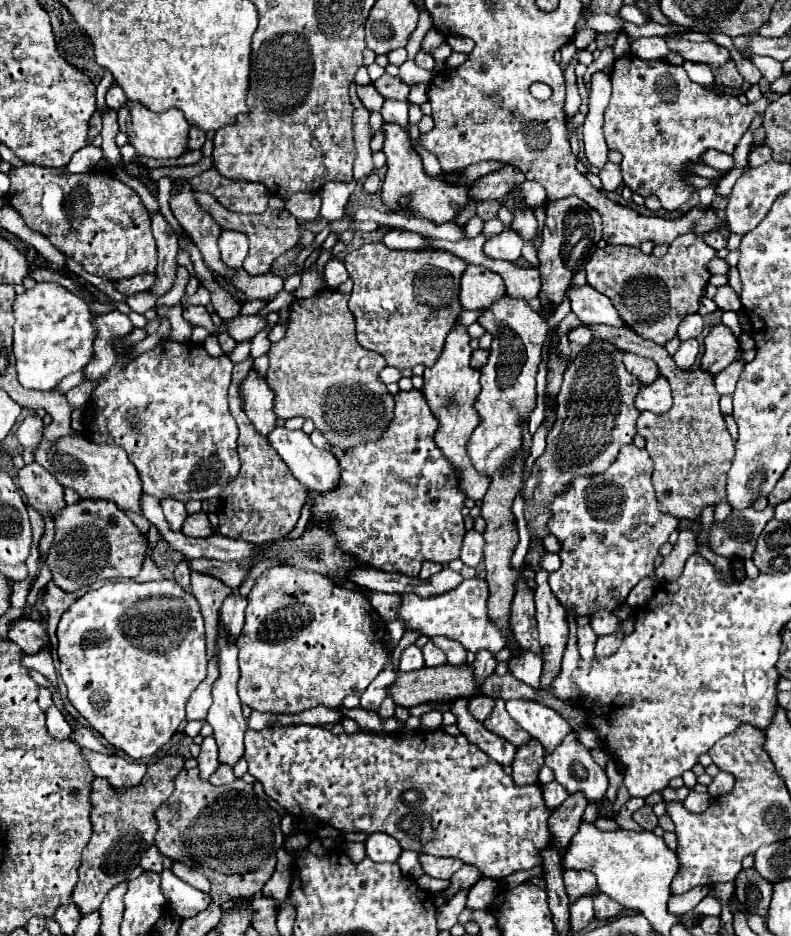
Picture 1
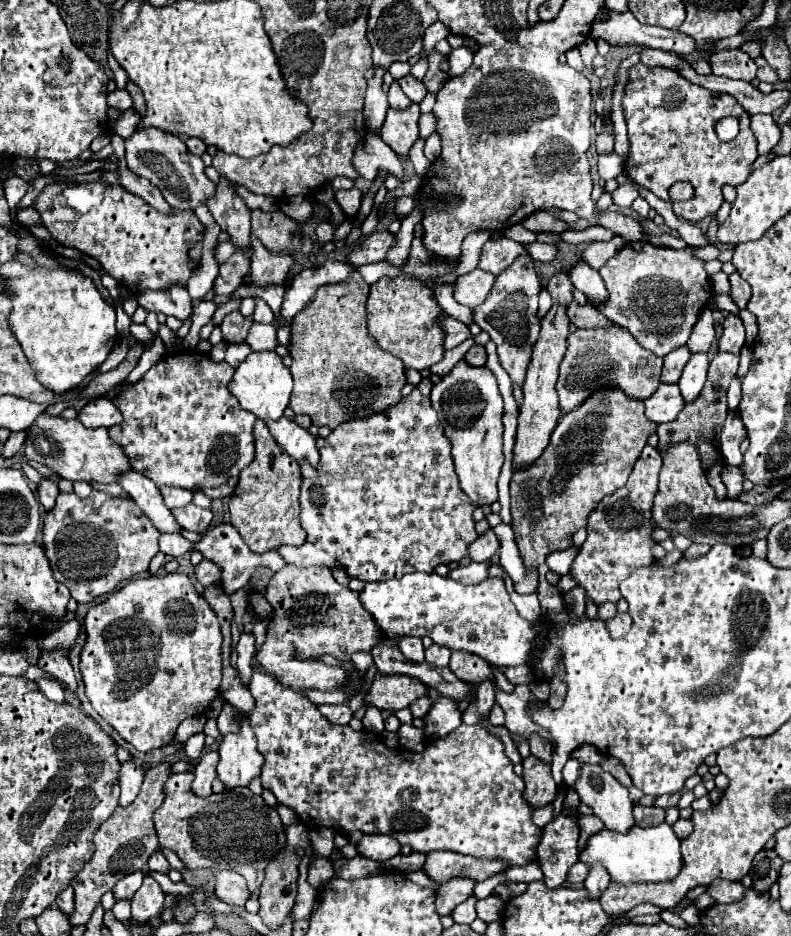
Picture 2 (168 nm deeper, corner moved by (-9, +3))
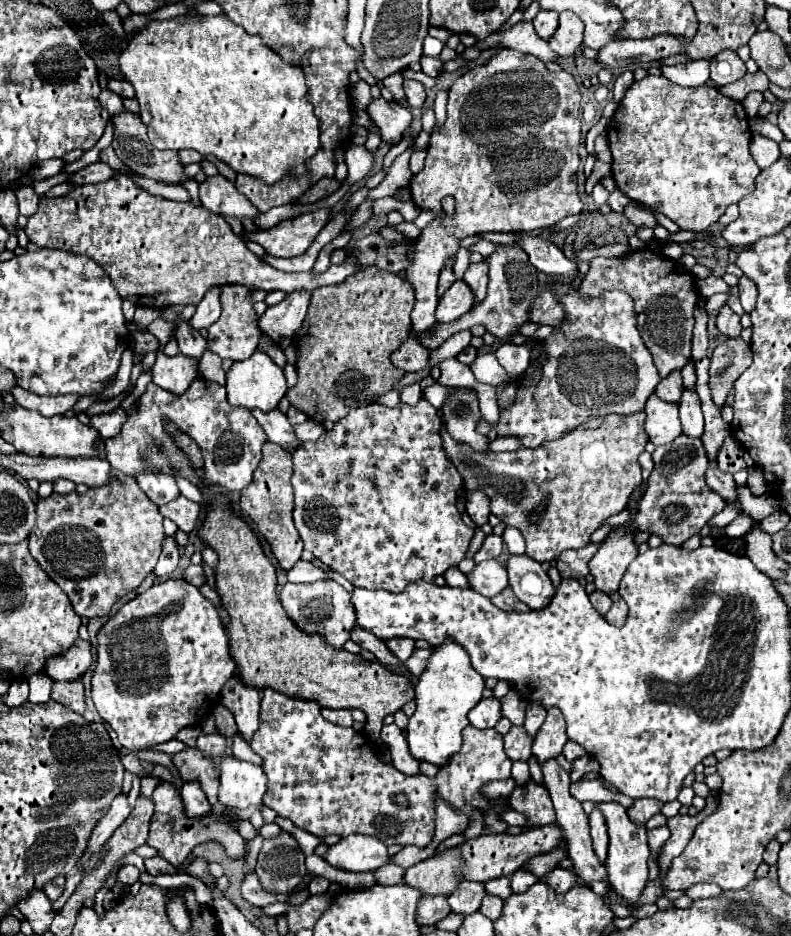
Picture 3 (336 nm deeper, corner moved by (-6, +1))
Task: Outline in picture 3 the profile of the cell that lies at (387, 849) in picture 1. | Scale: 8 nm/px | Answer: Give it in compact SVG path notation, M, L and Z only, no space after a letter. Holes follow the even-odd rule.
M351 834L341 838L337 844L329 846L325 858L329 866L349 872L377 870L383 864L391 862L387 846L377 842L377 838L365 838L363 834Z

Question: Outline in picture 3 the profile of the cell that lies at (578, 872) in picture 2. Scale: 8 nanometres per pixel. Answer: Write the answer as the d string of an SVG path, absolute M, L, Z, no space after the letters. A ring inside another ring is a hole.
M557 868L557 870L553 870L551 874L543 876L543 882L549 884L549 886L555 890L555 894L565 894L571 886L577 884L577 876L575 876L573 872L569 872L569 870Z

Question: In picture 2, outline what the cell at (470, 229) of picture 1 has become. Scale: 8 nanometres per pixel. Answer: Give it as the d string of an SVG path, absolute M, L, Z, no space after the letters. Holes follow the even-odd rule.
M506 236L498 240L488 240L482 246L478 268L492 272L492 274L500 274L504 268L508 268L508 264L512 264L520 256L530 256L526 244L510 240Z

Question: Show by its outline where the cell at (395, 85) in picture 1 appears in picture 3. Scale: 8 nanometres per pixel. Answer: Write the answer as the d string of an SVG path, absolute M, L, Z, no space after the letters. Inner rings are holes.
M405 80L405 98L411 108L421 108L425 102L425 88L417 80Z

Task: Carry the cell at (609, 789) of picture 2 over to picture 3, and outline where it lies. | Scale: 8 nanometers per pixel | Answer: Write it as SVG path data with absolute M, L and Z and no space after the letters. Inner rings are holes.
M603 802L601 812L605 814L607 828L609 828L609 852L605 860L605 868L609 872L609 884L613 886L615 894L621 896L629 908L639 908L639 898L647 884L647 858L649 858L649 844L647 844L647 830L637 826L629 820L627 810L621 804Z

